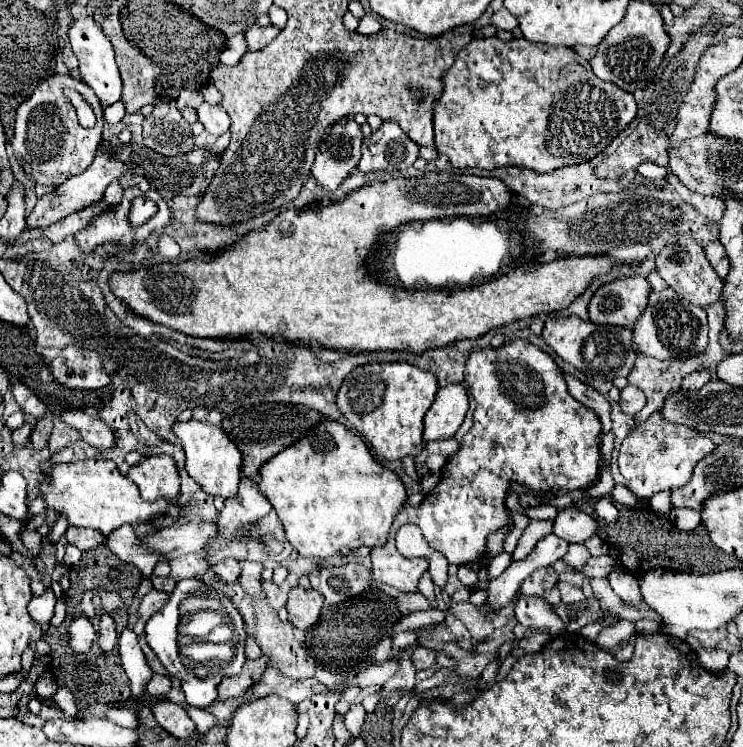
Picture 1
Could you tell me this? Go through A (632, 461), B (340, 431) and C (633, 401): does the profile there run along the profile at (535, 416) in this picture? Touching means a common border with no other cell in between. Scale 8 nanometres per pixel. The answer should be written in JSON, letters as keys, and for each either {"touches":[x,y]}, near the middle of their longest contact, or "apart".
{"A":"apart","B":{"touches":[389,530]},"C":"apart"}

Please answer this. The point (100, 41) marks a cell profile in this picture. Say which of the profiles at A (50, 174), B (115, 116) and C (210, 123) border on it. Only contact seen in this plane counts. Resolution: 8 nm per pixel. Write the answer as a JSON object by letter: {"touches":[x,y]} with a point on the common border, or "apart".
{"A":{"touches":[94,93]},"B":{"touches":[113,103]},"C":"apart"}

